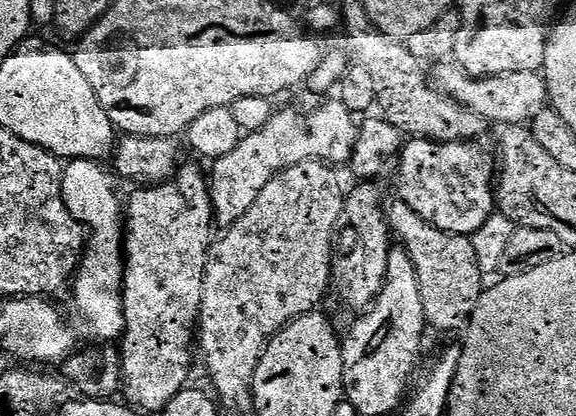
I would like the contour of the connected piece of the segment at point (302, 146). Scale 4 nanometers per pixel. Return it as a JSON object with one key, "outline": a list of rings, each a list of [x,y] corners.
{"outline":[[[339,100],[327,102],[308,114],[299,110],[279,110],[272,113],[269,124],[265,128],[240,137],[237,148],[229,152],[229,156],[214,159],[215,166],[209,170],[209,189],[211,192],[211,208],[213,218],[220,227],[231,226],[249,208],[253,208],[253,200],[261,196],[265,184],[276,178],[285,168],[302,162],[322,160],[328,164],[350,163],[354,148],[347,138],[339,138],[335,130],[331,130],[331,114],[339,114],[343,118],[343,103]]]}

